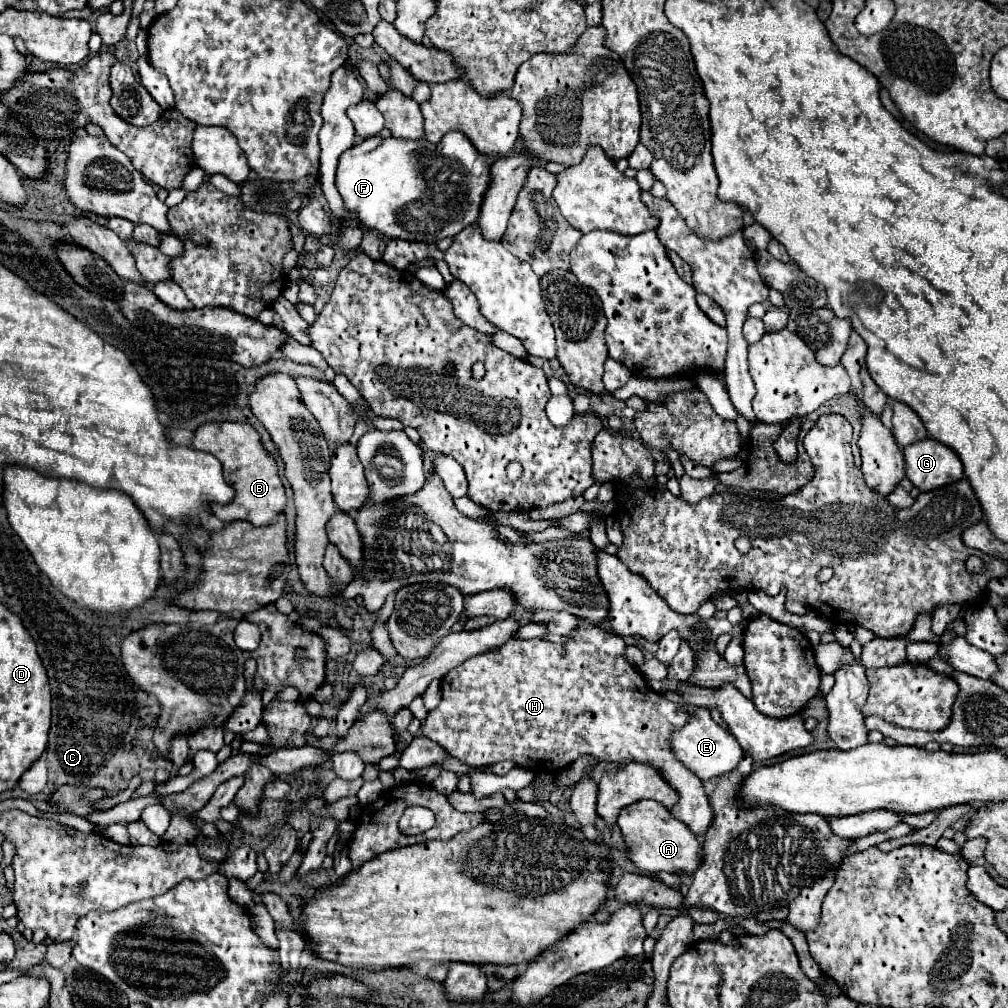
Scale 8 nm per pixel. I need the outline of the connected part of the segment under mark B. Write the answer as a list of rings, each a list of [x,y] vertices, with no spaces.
[[[206,423],[198,427],[194,435],[192,447],[200,451],[212,453],[224,467],[226,481],[236,489],[236,497],[230,505],[218,505],[212,509],[212,513],[220,521],[248,521],[256,527],[268,525],[272,519],[284,513],[286,507],[286,489],[278,475],[278,463],[276,459],[266,451],[266,447],[260,441],[258,431],[250,423]]]

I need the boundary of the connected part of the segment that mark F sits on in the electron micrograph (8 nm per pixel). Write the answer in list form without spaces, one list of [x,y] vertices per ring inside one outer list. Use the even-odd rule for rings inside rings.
[[[450,131],[436,145],[426,139],[410,141],[410,139],[396,139],[396,137],[390,137],[390,139],[372,137],[372,139],[364,139],[358,145],[352,145],[346,153],[342,153],[338,171],[336,171],[336,189],[340,197],[344,199],[346,209],[356,215],[360,227],[374,229],[392,239],[436,243],[444,237],[454,237],[456,233],[460,233],[464,227],[472,225],[478,219],[482,193],[486,193],[486,181],[490,175],[488,165],[480,161],[488,161],[488,157],[480,155],[474,149],[474,145],[468,141],[468,137],[462,135],[460,131]],[[474,161],[478,163],[476,181],[472,181],[470,177],[470,167],[474,165]],[[430,189],[432,189],[432,201],[430,201],[432,207],[430,203],[424,203],[428,199],[426,191],[430,193]]]

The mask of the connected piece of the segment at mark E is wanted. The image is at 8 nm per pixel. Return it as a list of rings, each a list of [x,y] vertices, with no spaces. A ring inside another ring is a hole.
[[[696,709],[694,715],[690,717],[688,725],[684,725],[680,731],[674,733],[674,737],[670,739],[672,749],[676,753],[676,757],[692,771],[696,773],[702,781],[706,779],[714,779],[720,775],[726,775],[730,771],[734,771],[744,755],[742,747],[738,745],[738,741],[734,739],[732,733],[728,733],[726,729],[722,729],[712,717],[708,709]]]

